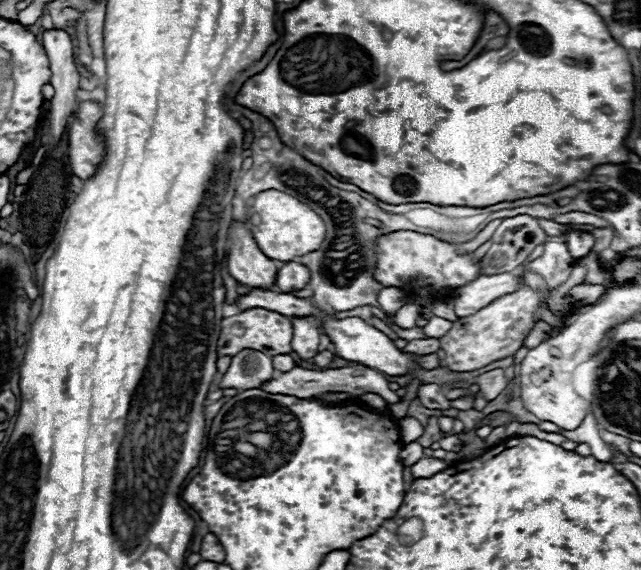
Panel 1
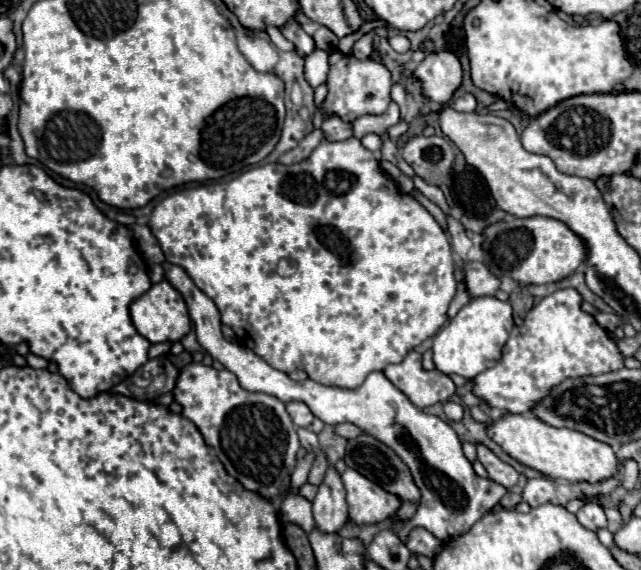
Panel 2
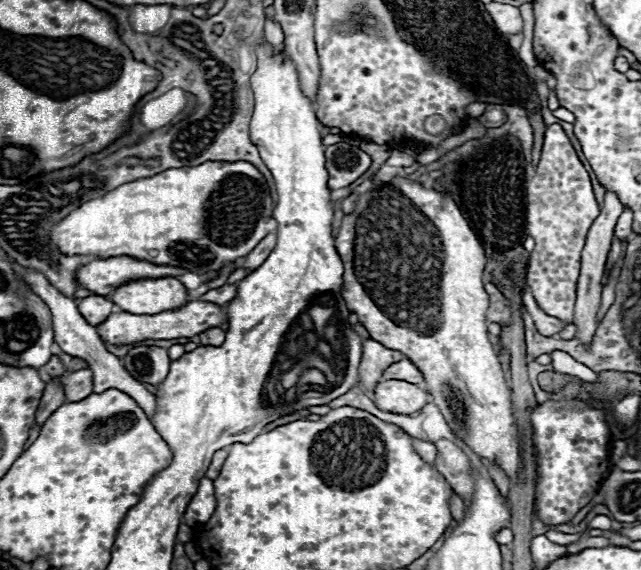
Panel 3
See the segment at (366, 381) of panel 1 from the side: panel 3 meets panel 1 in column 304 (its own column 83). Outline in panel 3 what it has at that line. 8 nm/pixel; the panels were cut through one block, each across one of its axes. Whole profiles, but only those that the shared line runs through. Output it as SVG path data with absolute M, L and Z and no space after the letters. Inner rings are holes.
M82 368L72 374L66 374L62 376L62 384L64 384L64 394L68 402L84 400L84 396L92 394L92 370Z

